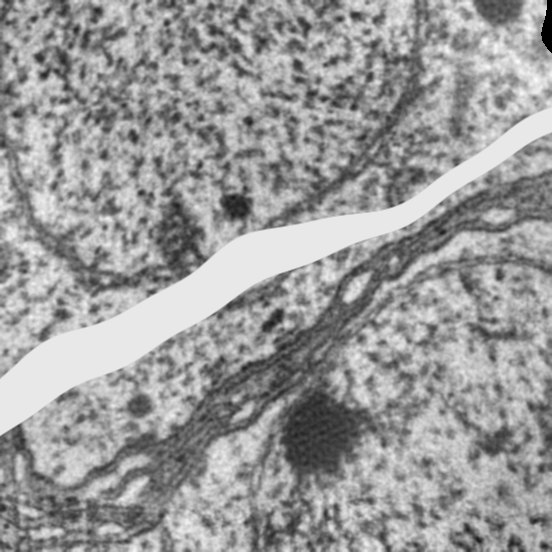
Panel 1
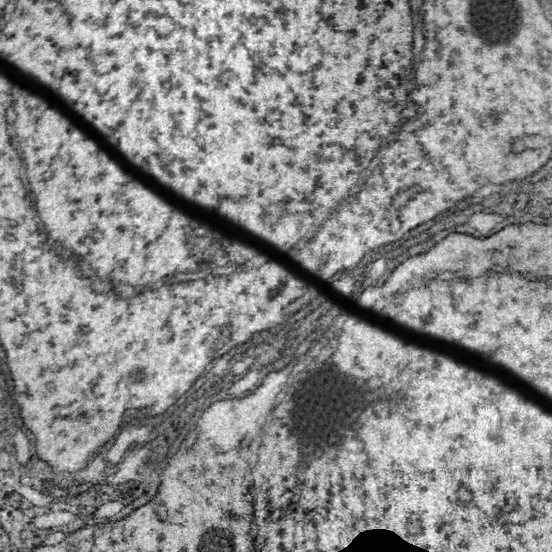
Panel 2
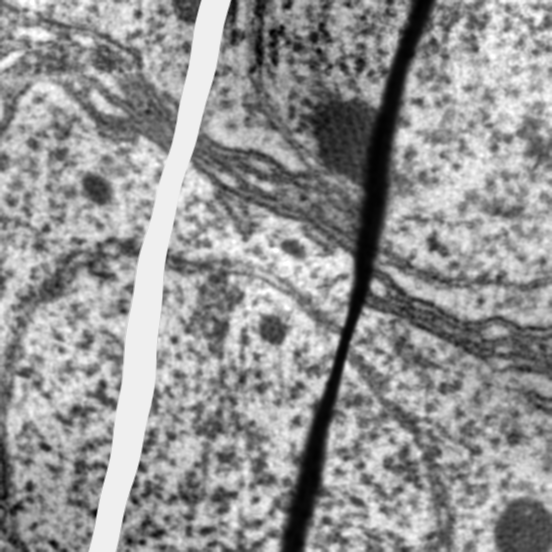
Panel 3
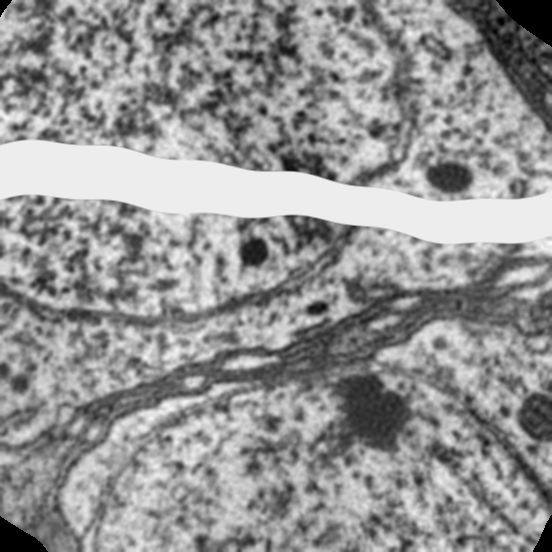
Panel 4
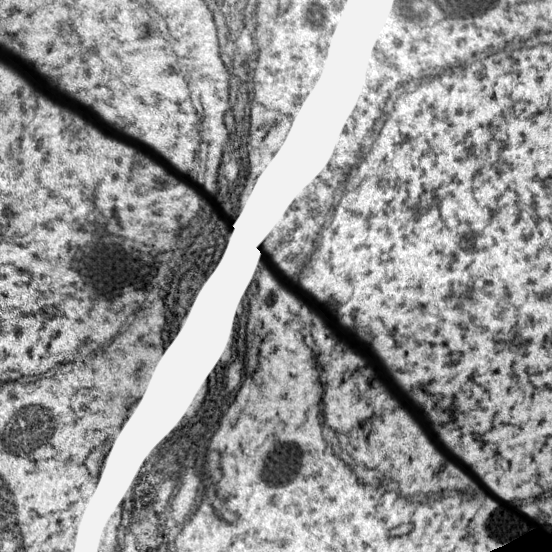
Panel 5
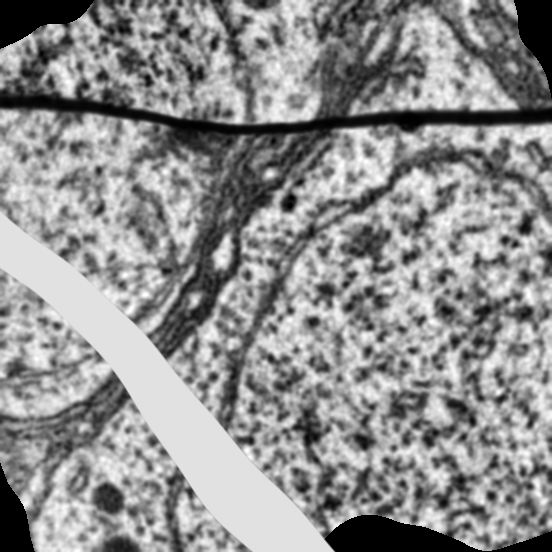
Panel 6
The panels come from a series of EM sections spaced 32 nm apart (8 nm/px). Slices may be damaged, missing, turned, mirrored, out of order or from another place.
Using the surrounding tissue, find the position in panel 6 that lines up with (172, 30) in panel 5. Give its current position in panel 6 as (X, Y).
(30, 385)

